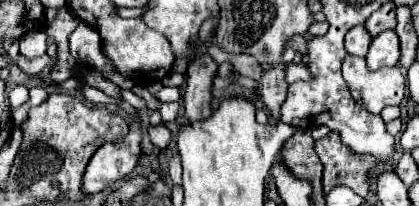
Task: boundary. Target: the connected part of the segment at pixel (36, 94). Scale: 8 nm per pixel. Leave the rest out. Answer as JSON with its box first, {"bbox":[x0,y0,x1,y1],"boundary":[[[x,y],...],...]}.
{"bbox":[26,86,48,106],"boundary":[[[34,86],[34,88],[30,88],[30,98],[28,98],[26,106],[38,106],[38,104],[42,104],[46,98],[48,98],[46,88],[42,88],[42,86]]]}

